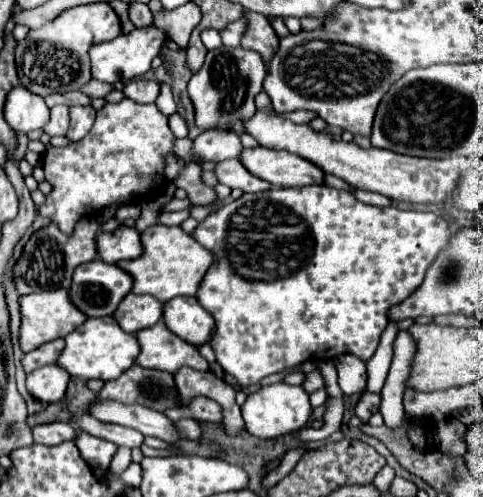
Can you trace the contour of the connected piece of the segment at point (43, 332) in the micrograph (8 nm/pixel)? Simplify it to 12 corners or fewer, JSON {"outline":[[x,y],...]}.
{"outline":[[68,290],[20,298],[24,352],[74,332],[84,312]]}

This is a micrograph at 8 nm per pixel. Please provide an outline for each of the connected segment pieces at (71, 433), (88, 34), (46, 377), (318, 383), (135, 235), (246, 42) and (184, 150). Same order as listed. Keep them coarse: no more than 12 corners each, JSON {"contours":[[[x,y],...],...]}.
{"contours":[[[68,422],[32,428],[34,442],[58,446],[72,442],[78,430]],[[106,2],[82,4],[16,44],[20,84],[80,90],[90,46],[114,40]],[[58,364],[28,374],[26,388],[36,400],[62,400],[70,374]],[[320,370],[306,374],[306,392],[324,388]],[[122,226],[100,232],[98,256],[110,264],[138,258],[140,232]],[[244,10],[242,46],[260,52],[264,62],[274,56],[278,36],[270,20]],[[176,138],[173,152],[185,161],[201,164],[191,156],[192,140]]]}

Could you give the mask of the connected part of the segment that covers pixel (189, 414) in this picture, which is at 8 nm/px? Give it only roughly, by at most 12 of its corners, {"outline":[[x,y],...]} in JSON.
{"outline":[[194,398],[186,408],[164,412],[172,422],[196,418],[220,422],[222,408],[210,398]]}

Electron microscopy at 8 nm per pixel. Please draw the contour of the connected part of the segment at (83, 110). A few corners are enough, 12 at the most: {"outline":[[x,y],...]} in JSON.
{"outline":[[91,106],[70,107],[66,138],[82,140],[94,124],[96,110]]}

